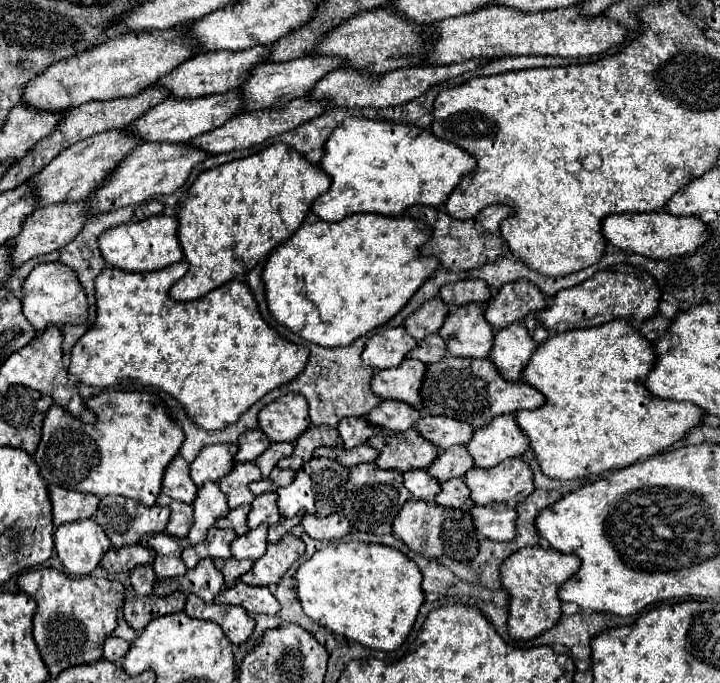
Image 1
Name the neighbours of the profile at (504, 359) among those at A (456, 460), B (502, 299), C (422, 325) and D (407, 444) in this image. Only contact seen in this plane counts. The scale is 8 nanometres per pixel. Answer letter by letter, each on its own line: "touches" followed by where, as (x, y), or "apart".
A: apart
B: touches (508, 325)
C: apart
D: apart

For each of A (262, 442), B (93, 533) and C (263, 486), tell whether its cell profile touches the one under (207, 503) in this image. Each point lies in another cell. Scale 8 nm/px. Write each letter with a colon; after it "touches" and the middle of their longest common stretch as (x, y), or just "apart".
A: apart
B: apart
C: apart

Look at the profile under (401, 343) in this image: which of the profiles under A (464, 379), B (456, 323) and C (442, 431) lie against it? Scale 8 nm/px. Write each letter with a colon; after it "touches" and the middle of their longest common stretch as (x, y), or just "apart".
A: apart
B: apart
C: apart

